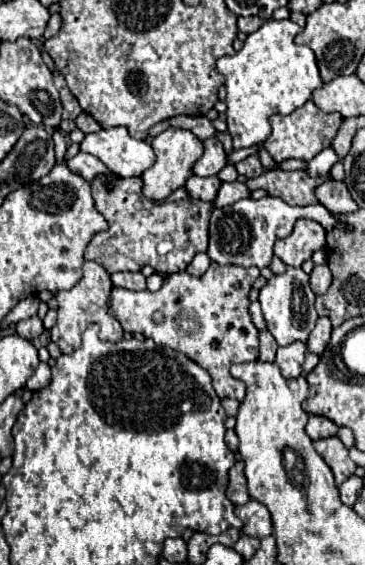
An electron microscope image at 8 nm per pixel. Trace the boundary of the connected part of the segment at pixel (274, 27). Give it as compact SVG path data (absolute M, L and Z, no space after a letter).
M269 19L245 39L241 51L217 59L217 71L225 75L227 131L233 139L233 149L263 143L271 135L267 119L273 113L293 113L323 85L315 53L307 45L297 45L293 41L299 31L301 27L289 19Z

